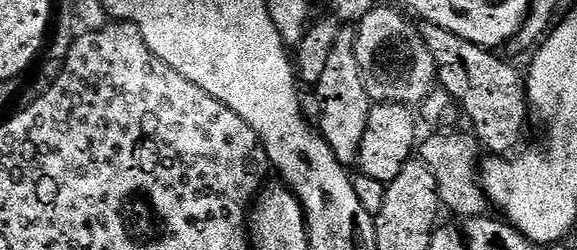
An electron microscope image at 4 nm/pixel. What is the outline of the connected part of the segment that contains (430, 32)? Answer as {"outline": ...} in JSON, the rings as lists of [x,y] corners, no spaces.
{"outline":[[[425,23],[420,26],[420,30],[421,37],[437,64],[440,88],[456,104],[457,101],[461,104],[462,111],[473,124],[471,129],[478,142],[490,154],[512,154],[525,133],[525,120],[531,117],[522,70],[520,73],[515,66],[500,61],[496,52],[484,49],[482,45],[476,45],[467,39],[459,39],[459,35],[451,35],[451,31],[438,25]]]}

